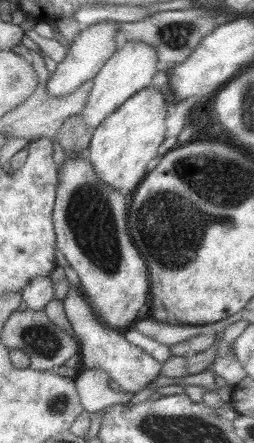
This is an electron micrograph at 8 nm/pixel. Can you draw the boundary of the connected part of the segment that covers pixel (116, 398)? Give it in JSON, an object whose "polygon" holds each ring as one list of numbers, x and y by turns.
{"polygon":[[89,368,77,374,74,380,85,410,94,414,114,404,130,404,123,391,109,384,109,378,107,370,99,368]]}

